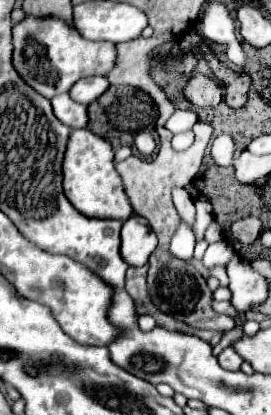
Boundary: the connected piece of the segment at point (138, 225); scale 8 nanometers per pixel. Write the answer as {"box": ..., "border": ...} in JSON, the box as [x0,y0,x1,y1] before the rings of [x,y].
{"box":[121,213,157,267],"border":[[[135,213],[123,223],[121,229],[121,255],[133,267],[143,267],[149,255],[157,247],[157,237],[147,225],[145,217],[137,217]]]}

